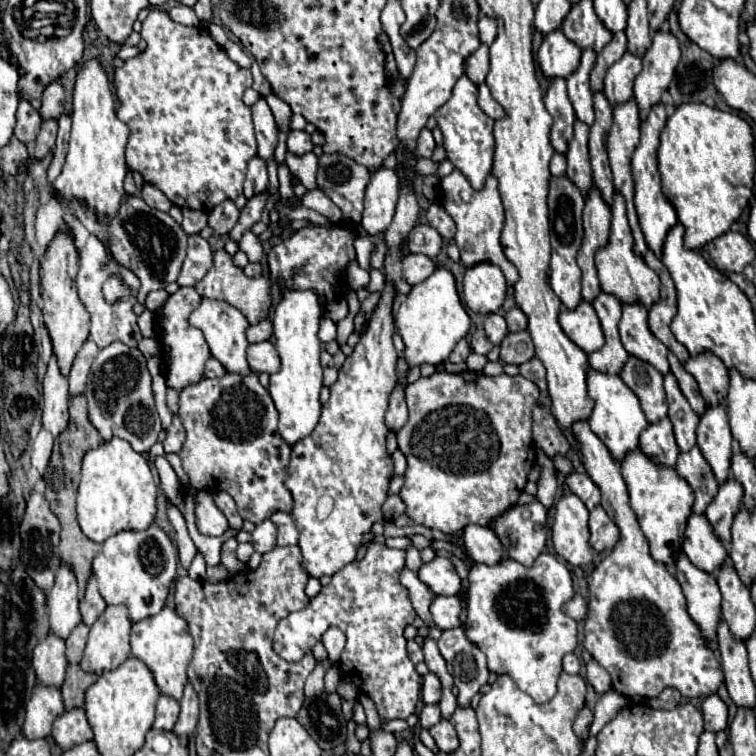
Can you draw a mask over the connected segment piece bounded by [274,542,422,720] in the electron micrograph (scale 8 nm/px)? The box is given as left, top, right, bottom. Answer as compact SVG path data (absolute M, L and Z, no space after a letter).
M368 542L368 550L362 560L346 564L306 608L292 612L278 622L274 652L286 662L300 662L304 654L312 652L330 626L338 626L346 634L346 646L338 660L342 680L366 694L376 704L382 720L406 720L416 710L422 678L416 674L406 652L404 628L412 624L416 614L410 606L408 590L400 584L400 572L404 566L404 550L388 548L382 542Z

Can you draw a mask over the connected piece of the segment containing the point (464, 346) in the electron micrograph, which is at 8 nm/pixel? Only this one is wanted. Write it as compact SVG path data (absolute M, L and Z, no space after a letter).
M460 340L456 346L454 346L454 350L450 352L450 362L462 362L462 360L466 360L468 358L468 354L470 354L470 346L468 346L468 342L466 340Z

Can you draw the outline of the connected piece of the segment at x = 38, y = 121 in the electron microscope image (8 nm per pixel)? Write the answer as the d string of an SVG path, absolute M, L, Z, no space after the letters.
M20 100L20 106L18 106L18 114L16 114L16 130L14 130L14 136L28 144L28 142L34 142L36 136L38 136L38 130L42 126L42 118L40 114L30 106L30 102L26 100Z

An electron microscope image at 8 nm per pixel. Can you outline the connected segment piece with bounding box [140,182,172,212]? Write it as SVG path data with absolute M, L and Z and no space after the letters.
M144 182L140 196L142 196L142 200L144 200L148 206L154 206L154 208L158 208L158 210L162 210L162 212L168 212L170 206L172 206L172 202L170 202L154 184L150 184L150 182Z

